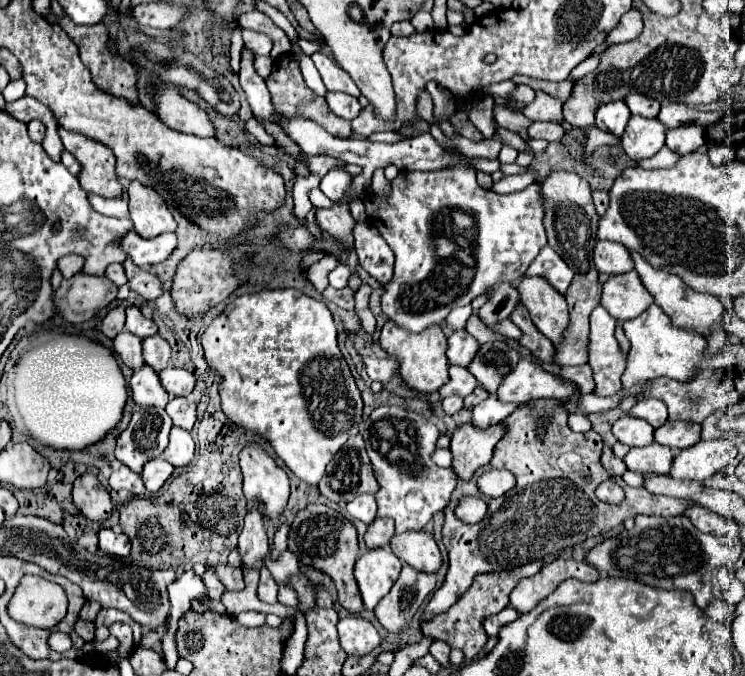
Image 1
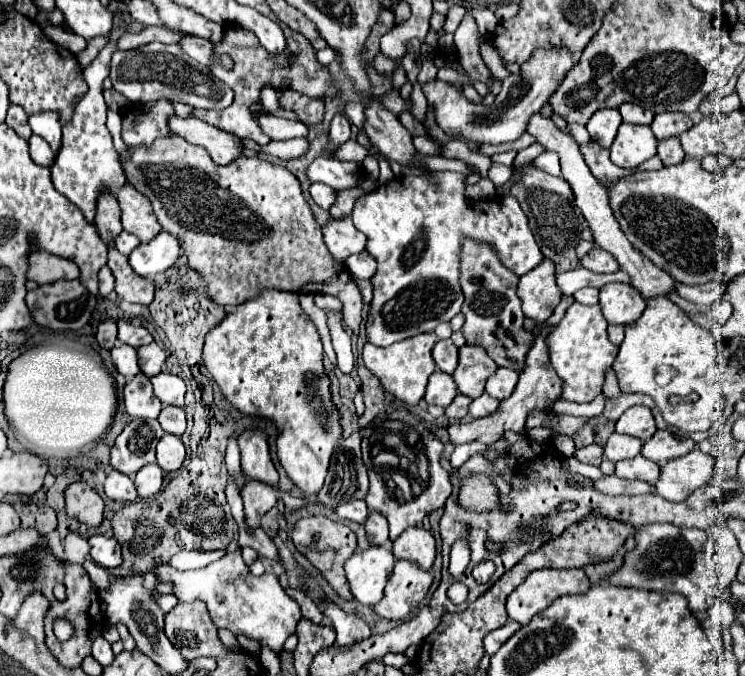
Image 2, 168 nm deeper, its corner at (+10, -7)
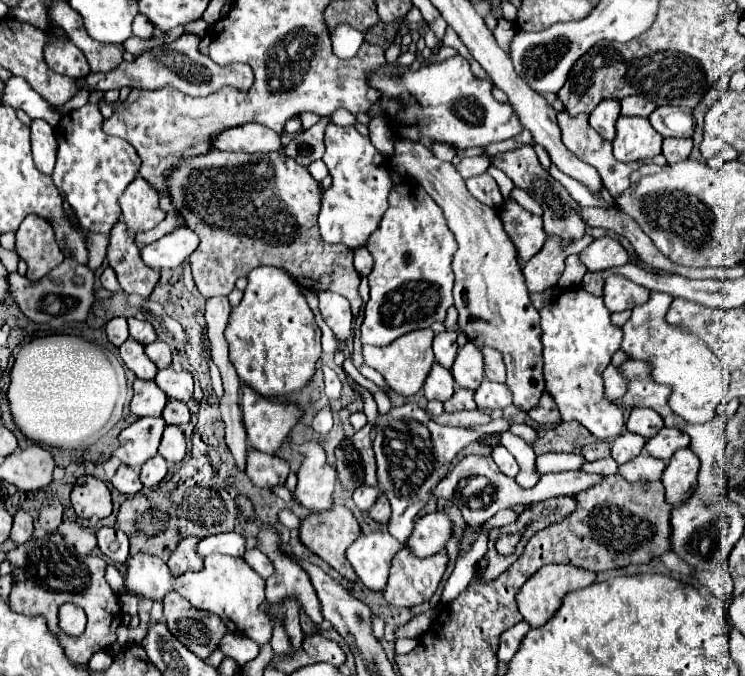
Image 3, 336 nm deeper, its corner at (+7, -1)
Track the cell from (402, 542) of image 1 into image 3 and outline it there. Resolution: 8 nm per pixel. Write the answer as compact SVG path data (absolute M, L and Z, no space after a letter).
M430 513L416 521L414 531L406 539L406 547L416 557L430 557L432 553L438 553L444 549L446 541L452 535L452 521L444 513Z

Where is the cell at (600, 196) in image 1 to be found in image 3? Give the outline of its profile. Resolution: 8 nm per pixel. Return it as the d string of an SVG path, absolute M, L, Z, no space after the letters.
M584 235L580 241L574 241L566 249L560 249L558 237L548 237L544 247L524 265L524 277L526 277L526 287L532 293L544 293L546 289L554 287L564 271L564 259L568 253L580 253L584 251L594 237Z

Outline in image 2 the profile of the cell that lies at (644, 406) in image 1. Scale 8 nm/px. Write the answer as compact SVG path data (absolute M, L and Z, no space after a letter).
M637 405L637 407L627 409L619 417L615 431L623 433L623 435L633 435L641 441L647 441L649 437L653 437L657 427L655 427L655 419L653 419L651 409L643 407L643 405Z

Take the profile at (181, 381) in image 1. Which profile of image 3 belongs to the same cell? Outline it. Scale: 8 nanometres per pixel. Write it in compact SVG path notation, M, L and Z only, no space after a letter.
M166 367L156 373L154 381L170 399L186 403L192 397L192 375L188 371L174 371L172 367Z

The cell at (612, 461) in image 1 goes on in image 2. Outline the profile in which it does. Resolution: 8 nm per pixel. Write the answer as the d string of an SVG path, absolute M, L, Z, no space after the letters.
M587 445L587 447L579 449L579 451L575 451L575 457L581 463L589 463L589 465L595 465L595 467L601 465L601 455L603 455L603 447L601 445Z

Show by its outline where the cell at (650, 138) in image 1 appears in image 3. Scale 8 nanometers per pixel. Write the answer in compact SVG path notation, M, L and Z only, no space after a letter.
M620 117L616 121L616 139L612 141L614 155L622 163L650 159L660 153L662 139L648 119Z

